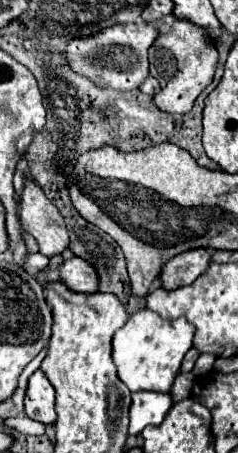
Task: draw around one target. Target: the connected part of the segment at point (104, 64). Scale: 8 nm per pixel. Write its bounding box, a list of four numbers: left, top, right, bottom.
[64,23,160,91]

